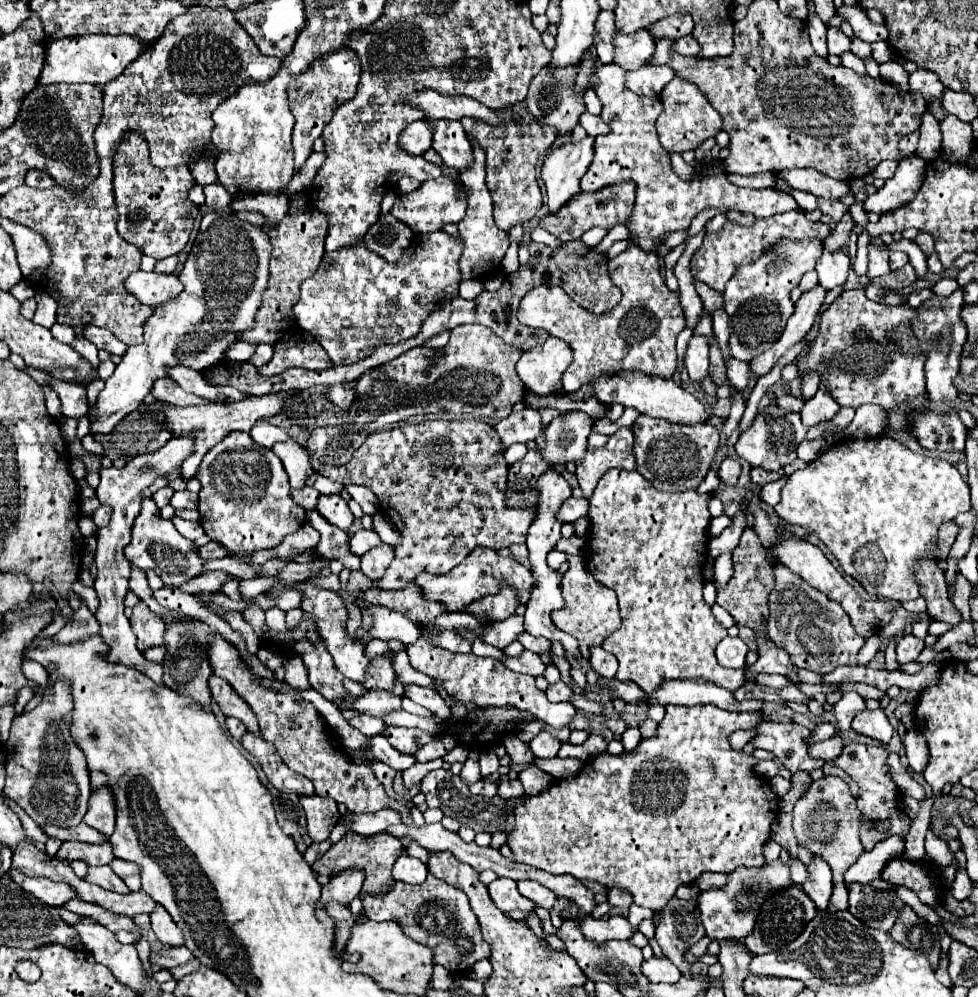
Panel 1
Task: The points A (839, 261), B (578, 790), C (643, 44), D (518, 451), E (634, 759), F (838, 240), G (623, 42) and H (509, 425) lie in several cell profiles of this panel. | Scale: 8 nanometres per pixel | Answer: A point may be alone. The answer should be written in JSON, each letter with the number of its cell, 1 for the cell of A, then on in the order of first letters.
{"A":1,"B":2,"C":3,"D":4,"E":2,"F":5,"G":3,"H":6}

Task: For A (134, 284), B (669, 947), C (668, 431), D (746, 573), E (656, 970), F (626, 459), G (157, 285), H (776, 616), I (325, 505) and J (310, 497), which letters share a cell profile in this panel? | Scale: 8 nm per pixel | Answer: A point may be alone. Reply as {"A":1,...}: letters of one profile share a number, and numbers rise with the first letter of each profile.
{"A":1,"B":2,"C":3,"D":4,"E":5,"F":6,"G":1,"H":7,"I":8,"J":9}

